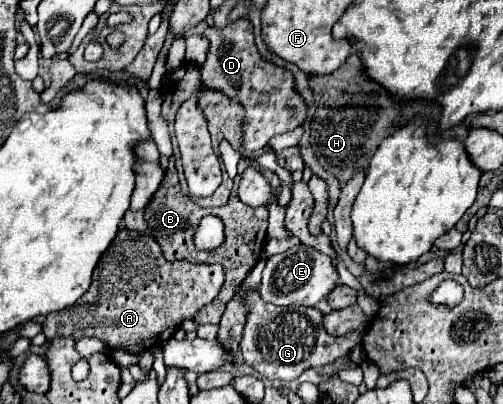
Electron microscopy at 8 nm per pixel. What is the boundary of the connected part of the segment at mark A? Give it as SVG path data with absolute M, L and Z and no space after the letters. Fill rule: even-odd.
M119 229L113 243L101 255L89 291L77 299L75 305L47 315L43 333L53 337L97 337L111 349L123 349L139 355L143 349L165 343L181 327L185 319L211 303L221 285L225 273L221 265L191 265L187 261L169 263L155 239L145 233Z

